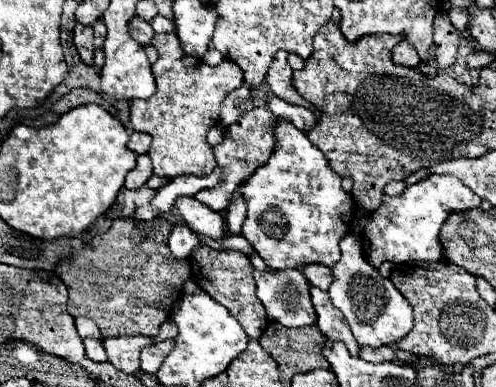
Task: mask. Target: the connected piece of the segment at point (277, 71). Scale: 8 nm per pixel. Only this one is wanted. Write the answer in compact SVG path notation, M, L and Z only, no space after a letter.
M280 50L280 52L276 54L276 60L272 62L272 68L268 70L266 82L270 84L270 90L272 90L278 98L282 98L282 100L286 100L286 102L290 102L290 104L298 104L298 106L304 106L304 108L312 110L312 114L316 116L316 120L322 118L322 112L316 110L308 100L304 100L304 98L296 92L296 88L292 86L292 68L288 66L288 52Z

